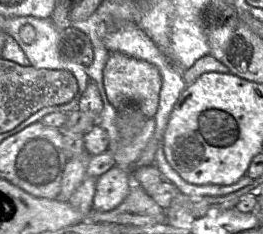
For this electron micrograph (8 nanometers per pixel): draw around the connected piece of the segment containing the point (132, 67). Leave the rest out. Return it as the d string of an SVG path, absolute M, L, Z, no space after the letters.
M111 52L104 67L103 80L108 100L116 110L133 104L147 118L155 116L162 86L162 78L155 65L121 52Z

